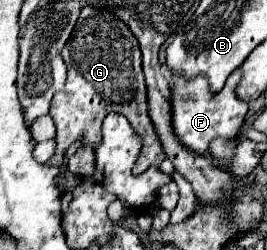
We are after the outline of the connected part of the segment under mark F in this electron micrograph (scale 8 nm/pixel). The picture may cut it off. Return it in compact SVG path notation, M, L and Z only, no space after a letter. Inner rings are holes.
M240 67L232 71L222 91L212 95L208 91L208 79L204 75L196 75L196 79L184 79L184 75L172 75L172 129L176 139L192 153L198 153L212 161L212 155L208 155L208 147L216 137L222 139L238 139L240 131L244 127L244 119L248 113L248 101L242 101L236 95L236 83L240 81Z

